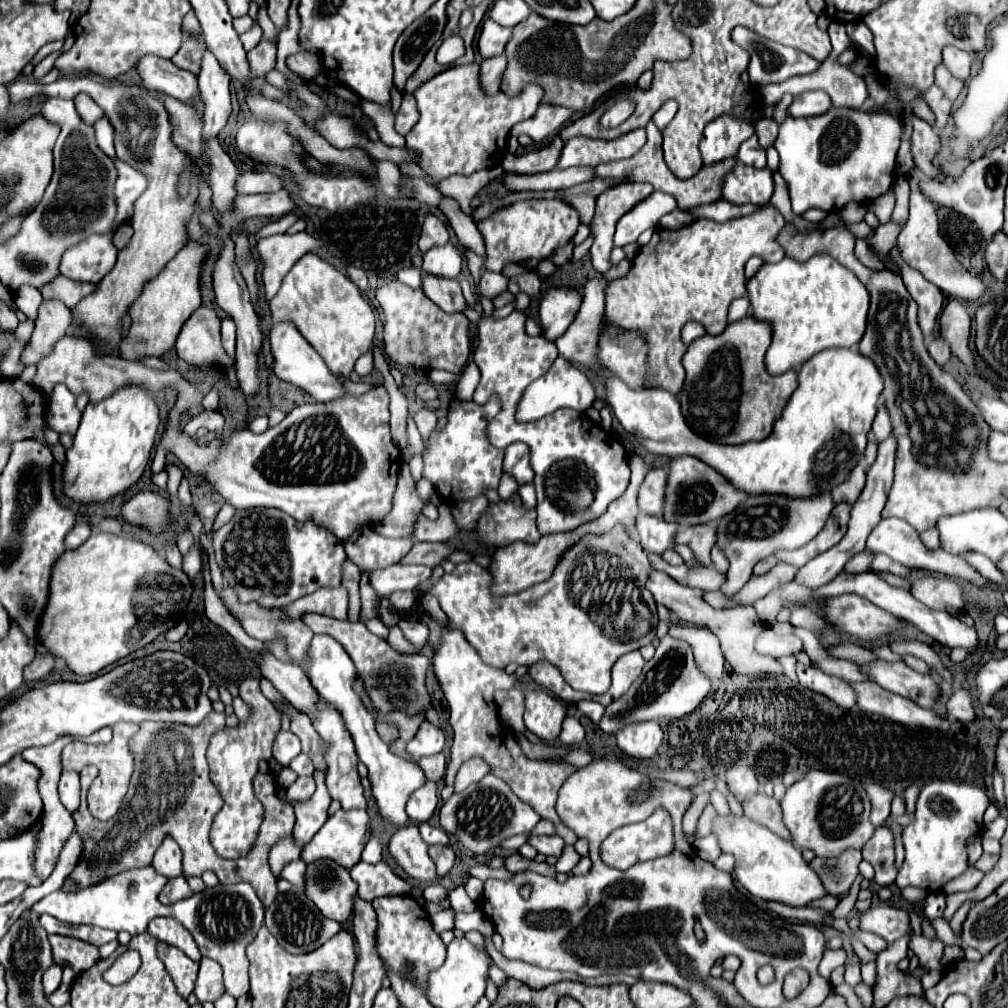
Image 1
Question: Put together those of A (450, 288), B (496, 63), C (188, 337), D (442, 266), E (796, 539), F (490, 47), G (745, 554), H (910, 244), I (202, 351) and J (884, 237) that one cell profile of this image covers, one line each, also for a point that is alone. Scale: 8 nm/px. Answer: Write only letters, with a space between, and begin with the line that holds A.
A
B
C I
D
E G
F
H
J

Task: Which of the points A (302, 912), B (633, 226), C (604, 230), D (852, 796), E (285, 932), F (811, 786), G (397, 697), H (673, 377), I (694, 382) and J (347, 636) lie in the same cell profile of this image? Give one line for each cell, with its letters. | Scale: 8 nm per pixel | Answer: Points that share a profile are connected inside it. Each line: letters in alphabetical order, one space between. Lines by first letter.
A E
B
C
D F
G J
H
I

